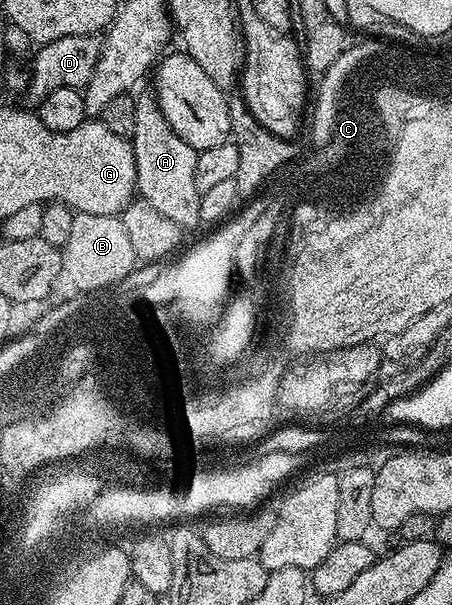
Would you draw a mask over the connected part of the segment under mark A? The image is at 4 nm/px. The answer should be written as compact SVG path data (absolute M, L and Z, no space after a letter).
M153 92L139 96L136 100L136 131L132 138L134 158L138 171L137 192L156 211L168 215L168 219L176 217L194 217L200 215L200 199L196 187L196 159L199 150L194 149L164 119L164 111L158 105L157 96Z

